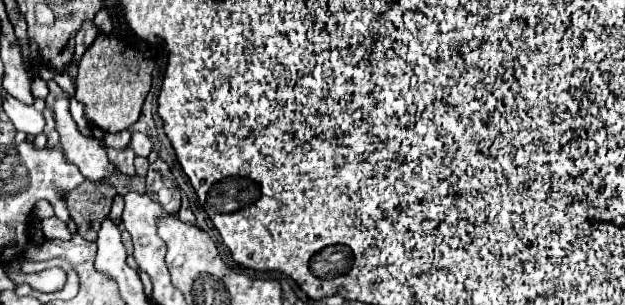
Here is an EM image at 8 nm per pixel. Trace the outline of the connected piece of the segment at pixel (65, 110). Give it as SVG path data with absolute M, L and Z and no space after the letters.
M53 79L48 81L47 84L49 89L47 107L51 107L53 113L55 113L57 131L59 131L61 145L63 145L63 151L65 151L67 161L71 161L73 165L77 165L79 171L83 173L83 177L87 177L87 179L91 179L91 181L101 181L101 179L107 179L109 175L117 173L117 171L115 171L115 165L107 159L107 151L105 151L105 147L101 145L101 141L95 139L95 137L83 135L83 133L79 131L79 127L75 125L75 121L71 119L71 113L69 113L69 101L71 96L65 93Z

